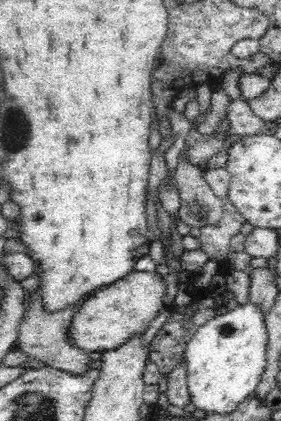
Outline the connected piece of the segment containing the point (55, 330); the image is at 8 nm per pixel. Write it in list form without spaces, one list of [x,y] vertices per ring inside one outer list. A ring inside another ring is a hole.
[[[31,293],[29,298],[28,311],[19,326],[19,343],[17,348],[27,358],[31,358],[34,364],[62,371],[72,375],[72,377],[80,377],[92,371],[89,364],[93,360],[90,359],[89,352],[78,347],[78,345],[72,345],[69,340],[70,326],[72,326],[72,320],[77,309],[71,307],[60,313],[46,314],[46,311],[42,310],[42,306],[38,304],[40,302],[38,293]]]

